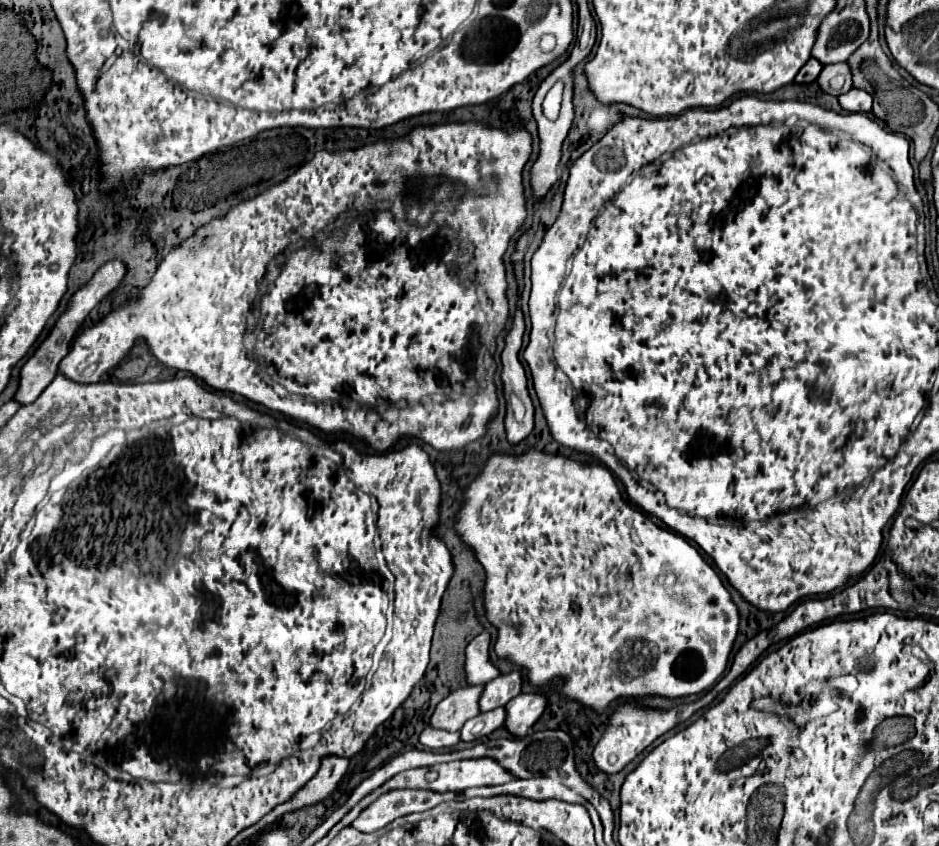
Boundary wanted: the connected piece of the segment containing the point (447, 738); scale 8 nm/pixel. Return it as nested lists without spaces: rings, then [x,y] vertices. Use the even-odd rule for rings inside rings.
[[[425,727],[419,741],[429,747],[429,749],[445,749],[445,747],[453,747],[459,743],[459,733],[449,733],[443,729],[435,729],[435,727]]]

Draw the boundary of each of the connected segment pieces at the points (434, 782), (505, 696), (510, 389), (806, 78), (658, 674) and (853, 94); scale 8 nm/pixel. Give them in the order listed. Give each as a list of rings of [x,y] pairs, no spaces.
[[[465,759],[465,761],[451,761],[451,763],[441,763],[441,765],[433,765],[433,767],[421,767],[421,769],[409,769],[409,771],[401,771],[399,775],[395,775],[393,779],[389,779],[387,783],[383,783],[381,787],[377,787],[373,793],[369,793],[367,797],[363,797],[339,823],[337,827],[343,829],[347,825],[353,823],[353,819],[367,807],[371,805],[381,793],[387,793],[391,789],[433,789],[433,791],[463,791],[463,789],[469,789],[469,787],[483,787],[483,785],[503,785],[503,783],[509,783],[513,781],[515,777],[511,777],[511,773],[507,773],[507,769],[503,769],[495,759]]]
[[[511,671],[489,681],[479,701],[481,711],[491,711],[495,707],[507,705],[513,697],[517,697],[521,693],[521,683],[523,683],[521,677],[523,677],[521,671]]]
[[[517,311],[515,313],[515,319],[513,319],[513,327],[511,331],[507,333],[505,337],[505,349],[501,353],[501,363],[503,363],[503,373],[501,373],[501,379],[503,379],[503,395],[505,395],[505,407],[507,407],[507,417],[505,417],[505,429],[507,429],[507,439],[511,445],[517,445],[521,443],[523,439],[527,439],[533,431],[533,403],[531,403],[531,397],[527,393],[527,377],[525,377],[525,369],[517,357],[519,349],[521,349],[521,337],[523,337],[523,331],[525,331],[525,323],[523,323],[523,313]]]
[[[811,57],[807,61],[807,65],[803,65],[803,69],[797,73],[795,83],[813,83],[813,81],[817,81],[821,71],[823,71],[823,65],[819,61],[815,61],[815,57]]]
[[[529,451],[517,457],[511,455],[491,455],[485,463],[483,473],[471,483],[465,493],[465,503],[457,515],[457,533],[463,541],[475,551],[477,559],[487,571],[485,583],[485,609],[487,619],[499,629],[495,651],[499,657],[527,667],[529,681],[533,685],[545,685],[553,677],[565,677],[561,689],[563,695],[577,699],[583,705],[589,705],[597,711],[603,711],[611,701],[619,697],[641,699],[645,695],[661,695],[667,699],[695,695],[709,689],[717,677],[725,671],[733,641],[739,629],[739,611],[731,601],[729,591],[723,587],[715,569],[701,557],[701,553],[689,545],[681,535],[661,529],[649,517],[645,517],[637,507],[621,497],[621,491],[609,469],[603,465],[583,465],[569,461],[561,455],[547,455],[541,451]]]
[[[851,89],[843,95],[839,95],[839,103],[843,109],[847,111],[857,111],[857,113],[871,113],[871,103],[873,103],[873,97],[863,91],[863,89]]]

